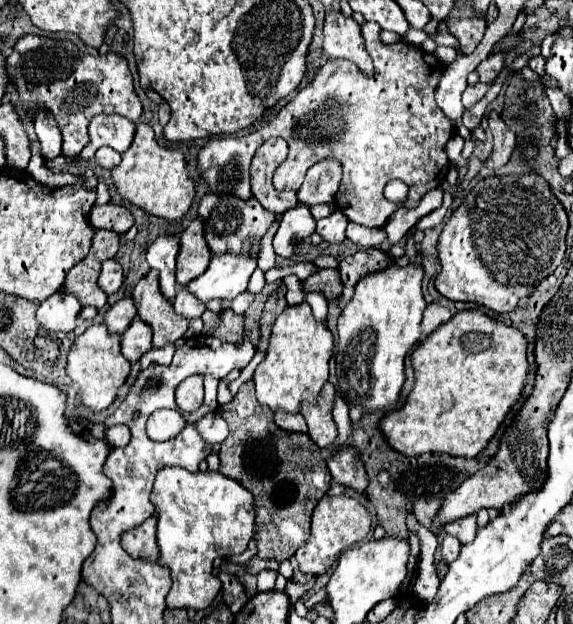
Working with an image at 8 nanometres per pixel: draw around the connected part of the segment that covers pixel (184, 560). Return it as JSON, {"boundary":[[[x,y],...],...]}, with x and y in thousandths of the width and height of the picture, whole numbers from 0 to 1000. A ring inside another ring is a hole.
{"boundary":[[[286,750],[276,756],[265,804],[276,827],[279,901],[297,913],[300,942],[290,955],[293,974],[363,974],[380,955],[387,933],[370,923],[370,901],[380,891],[422,888],[443,856],[440,792],[384,756],[328,756]]]}

